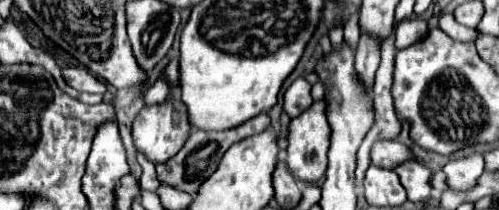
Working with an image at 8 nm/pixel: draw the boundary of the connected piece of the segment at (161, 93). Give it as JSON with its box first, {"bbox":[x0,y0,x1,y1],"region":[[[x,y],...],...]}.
{"bbox":[145,71,171,105],"region":[[[161,71],[159,77],[157,77],[157,81],[149,87],[149,91],[147,91],[147,95],[145,95],[145,105],[163,103],[169,95],[171,95],[171,87],[169,87],[169,83],[165,83],[165,75],[163,75],[163,71]]]}

